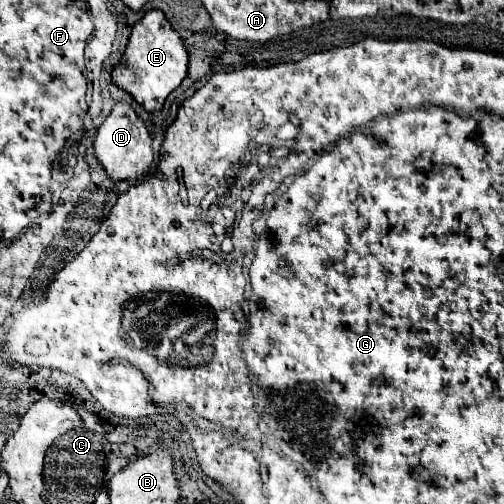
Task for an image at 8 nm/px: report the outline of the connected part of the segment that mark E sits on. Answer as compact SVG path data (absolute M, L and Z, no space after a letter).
M148 11L132 29L124 57L112 71L112 83L130 93L148 113L160 111L166 97L184 81L188 71L188 53L180 35L170 27L162 11Z

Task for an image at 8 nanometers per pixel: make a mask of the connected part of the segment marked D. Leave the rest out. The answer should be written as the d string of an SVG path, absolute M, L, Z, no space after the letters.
M116 103L94 137L94 155L114 183L144 179L152 165L152 137L128 103Z

